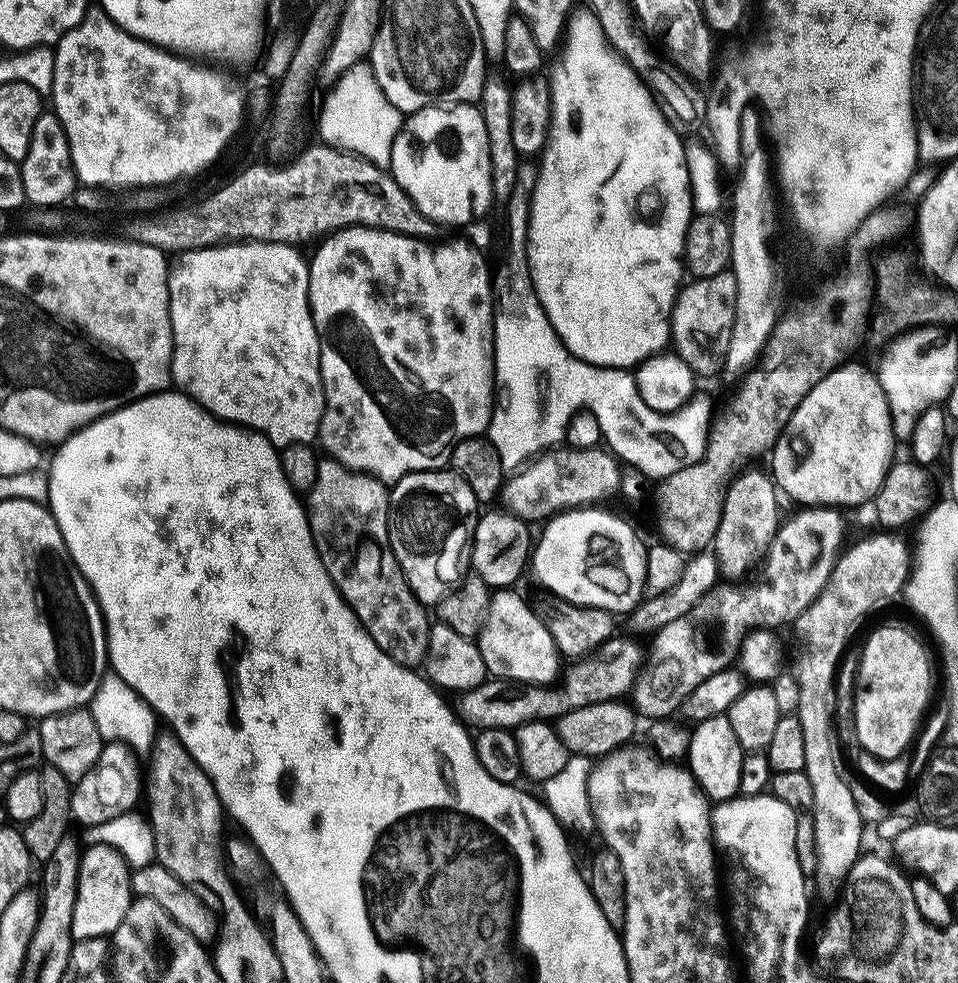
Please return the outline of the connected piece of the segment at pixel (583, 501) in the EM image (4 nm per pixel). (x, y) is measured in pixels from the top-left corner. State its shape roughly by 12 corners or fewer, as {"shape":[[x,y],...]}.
{"shape":[[560,446],[505,479],[503,507],[544,522],[620,492],[617,457]]}

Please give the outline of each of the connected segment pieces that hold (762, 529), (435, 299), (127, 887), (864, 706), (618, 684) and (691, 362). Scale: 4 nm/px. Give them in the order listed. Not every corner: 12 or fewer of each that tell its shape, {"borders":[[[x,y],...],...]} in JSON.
{"borders":[[[769,473],[727,486],[714,541],[718,572],[759,565],[782,523]],[[467,239],[310,256],[331,459],[431,472],[492,421]],[[108,845],[80,853],[72,939],[108,938],[134,899]],[[876,628],[856,676],[856,736],[909,751],[932,664],[904,628]],[[613,636],[569,663],[559,689],[487,679],[461,695],[476,730],[514,730],[619,699],[642,664]],[[735,274],[681,287],[670,344],[697,377],[723,370]]]}

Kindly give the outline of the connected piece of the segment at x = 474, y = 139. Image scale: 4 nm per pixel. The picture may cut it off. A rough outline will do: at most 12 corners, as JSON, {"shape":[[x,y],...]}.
{"shape":[[475,103],[401,123],[393,178],[435,224],[494,201]]}

